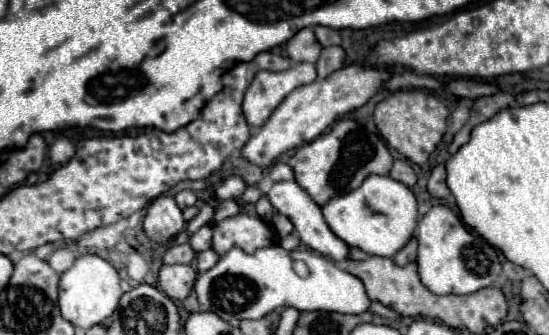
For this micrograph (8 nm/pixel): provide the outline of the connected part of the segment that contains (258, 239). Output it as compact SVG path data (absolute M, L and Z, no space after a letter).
M237 214L213 224L213 250L223 256L233 246L253 254L259 248L273 244L273 230L259 216Z

